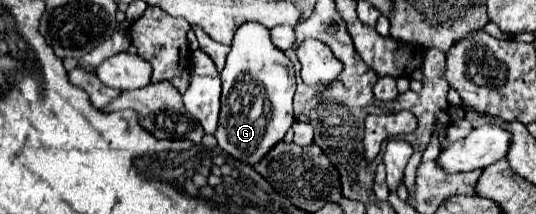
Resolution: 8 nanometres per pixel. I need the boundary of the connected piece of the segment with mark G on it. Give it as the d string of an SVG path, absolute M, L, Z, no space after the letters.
M255 22L239 26L235 32L231 52L227 54L227 64L221 72L223 92L221 92L221 112L215 130L217 146L237 158L255 166L261 162L271 146L283 140L293 118L293 92L295 92L295 70L291 60L271 46L269 30Z

